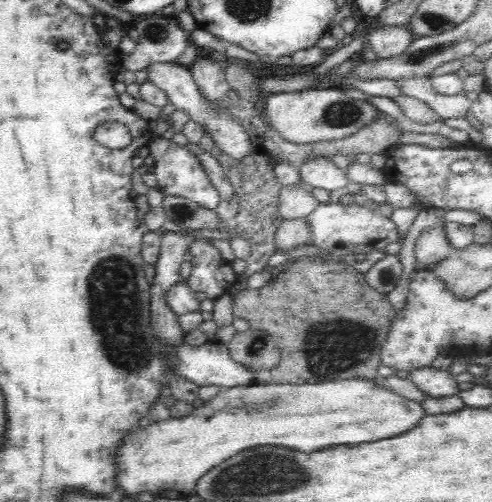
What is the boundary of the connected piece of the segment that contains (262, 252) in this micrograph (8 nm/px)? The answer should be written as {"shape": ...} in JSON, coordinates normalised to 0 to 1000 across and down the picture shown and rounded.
{"shape":[[[415,261],[409,273],[404,295],[445,321],[453,339],[472,367],[478,386],[486,392],[484,422],[474,434],[482,470],[498,476],[510,496],[510,506],[500,514],[500,540],[482,548],[486,552],[506,552],[518,542],[530,542],[543,534],[545,514],[561,500],[557,488],[557,470],[563,454],[575,442],[565,420],[565,402],[569,396],[569,365],[559,345],[539,347],[553,337],[553,329],[543,331],[539,323],[498,323],[496,319],[474,319],[465,309],[457,309],[429,273],[425,261]]]}

